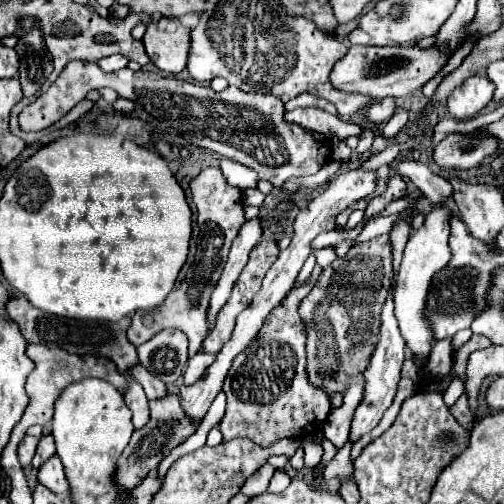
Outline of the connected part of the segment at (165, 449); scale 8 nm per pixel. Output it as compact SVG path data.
M169 392L169 408L151 408L151 422L139 430L133 432L131 442L127 444L127 448L123 450L119 462L117 462L117 474L115 474L115 482L119 482L119 486L133 490L133 486L137 486L151 470L155 470L159 466L159 462L181 442L185 442L191 434L195 434L199 422L191 422L189 416L185 414L185 410L181 408L179 396Z

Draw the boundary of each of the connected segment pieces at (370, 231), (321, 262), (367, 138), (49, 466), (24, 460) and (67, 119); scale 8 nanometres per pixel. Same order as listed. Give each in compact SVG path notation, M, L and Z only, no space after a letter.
M391 214L391 216L381 216L381 218L375 218L367 224L367 228L355 238L355 244L365 242L376 236L389 233L393 224L399 219L400 214Z
M331 246L329 248L321 248L321 250L315 250L313 254L317 258L317 266L321 266L321 268L327 268L335 260L335 252L333 252Z
M365 129L359 139L356 152L358 157L362 157L363 154L367 153L370 150L374 140L374 133L371 129Z
M53 456L51 460L47 460L41 468L39 468L39 474L37 474L39 482L43 486L47 486L51 492L55 494L65 494L69 492L69 484L65 480L65 474L63 474L63 466L59 462L57 456Z
M25 436L19 444L19 462L21 466L29 466L31 460L33 460L33 454L37 450L37 442L39 438L33 438L33 436Z
M81 100L81 102L77 102L53 128L63 128L63 126L67 126L67 124L71 124L71 122L75 122L77 118L81 118L85 112L89 112L89 108L93 106L93 102L91 100Z

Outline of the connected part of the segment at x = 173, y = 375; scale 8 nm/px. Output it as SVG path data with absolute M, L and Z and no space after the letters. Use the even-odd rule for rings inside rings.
M161 330L137 348L139 362L165 384L175 382L187 366L187 336L181 330Z

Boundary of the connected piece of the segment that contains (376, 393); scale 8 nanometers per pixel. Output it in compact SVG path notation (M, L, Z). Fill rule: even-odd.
M391 294L383 306L383 314L381 314L381 334L379 334L379 342L377 342L377 348L371 356L371 364L369 368L365 370L365 398L363 402L357 406L355 414L353 414L353 424L351 424L351 432L349 432L349 440L351 442L357 442L365 432L371 432L383 412L391 406L393 398L395 398L395 392L397 392L397 384L401 380L399 372L401 372L401 366L403 366L403 360L405 360L405 342L403 342L403 336L399 332L399 326L397 326L397 320L395 320L395 314L393 314L393 302L391 302Z

